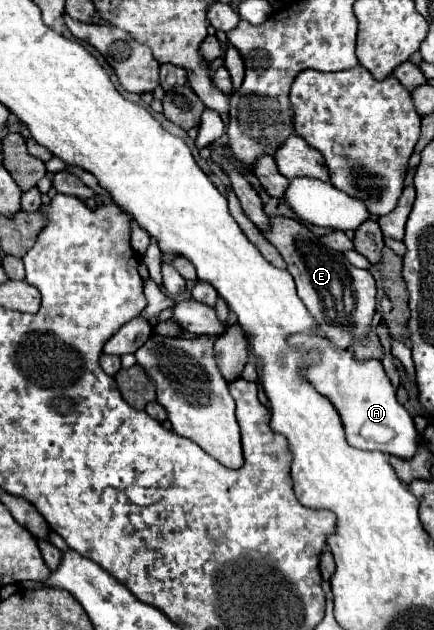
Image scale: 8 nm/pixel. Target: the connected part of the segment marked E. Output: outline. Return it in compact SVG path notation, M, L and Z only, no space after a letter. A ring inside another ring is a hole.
M286 216L270 218L270 228L262 234L288 264L300 300L318 320L320 332L338 348L348 348L354 338L368 334L376 312L376 282L368 270L352 266L342 252L322 246L322 242L298 220Z

